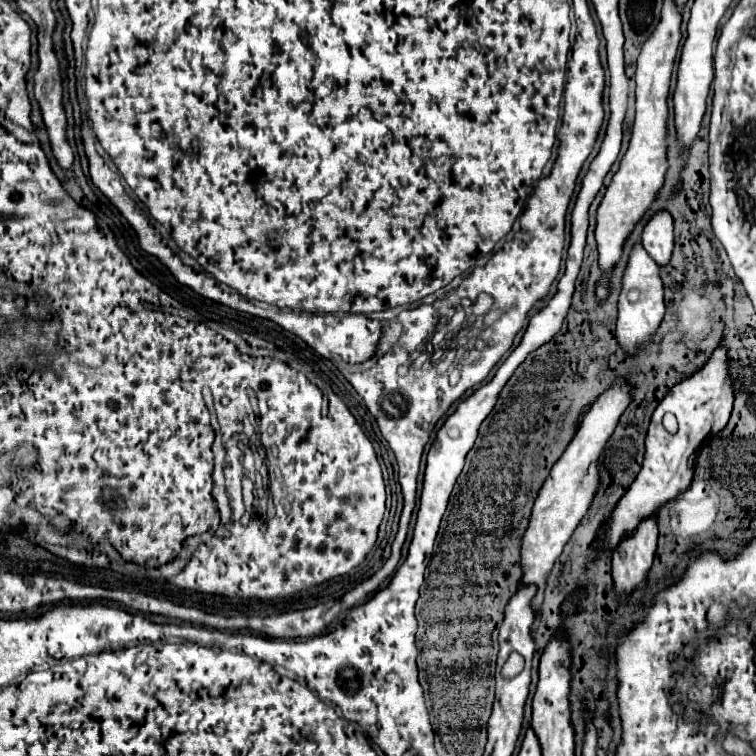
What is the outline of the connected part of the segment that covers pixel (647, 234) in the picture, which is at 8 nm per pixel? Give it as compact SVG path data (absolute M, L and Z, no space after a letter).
M662 210L658 212L644 228L642 246L646 248L648 256L658 266L668 266L672 248L674 248L674 234L672 234L672 216Z

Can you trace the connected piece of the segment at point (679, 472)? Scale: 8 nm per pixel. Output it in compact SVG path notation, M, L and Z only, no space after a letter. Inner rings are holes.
M718 344L712 356L708 358L708 362L686 380L674 384L670 392L664 396L664 400L656 406L646 436L646 454L644 454L642 470L636 476L630 492L622 496L622 504L618 504L618 508L614 510L610 524L602 528L598 546L604 546L608 550L616 548L618 540L622 540L626 532L632 532L638 526L638 522L642 522L642 518L654 514L662 504L676 498L680 492L684 492L690 486L698 448L706 440L706 436L720 432L726 426L732 412L732 402L734 402L734 388L728 374L728 350L724 344ZM664 412L672 412L676 416L678 420L676 434L670 434L662 426Z

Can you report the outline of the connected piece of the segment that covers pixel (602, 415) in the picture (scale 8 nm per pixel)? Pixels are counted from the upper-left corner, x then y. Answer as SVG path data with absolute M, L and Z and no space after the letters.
M618 380L608 392L604 392L588 410L584 416L574 440L562 454L562 458L554 464L548 480L542 484L538 498L532 508L532 516L528 522L528 528L522 536L522 550L520 550L520 566L522 566L522 584L536 586L536 596L532 598L532 610L536 614L536 620L532 624L532 634L536 626L540 624L542 616L542 600L546 590L546 578L556 562L556 558L562 554L562 548L570 540L574 528L580 524L582 516L586 514L586 508L590 506L590 500L594 498L594 488L598 488L598 456L602 448L606 446L606 440L614 432L618 424L618 416L626 410L630 404L630 386L622 380Z

